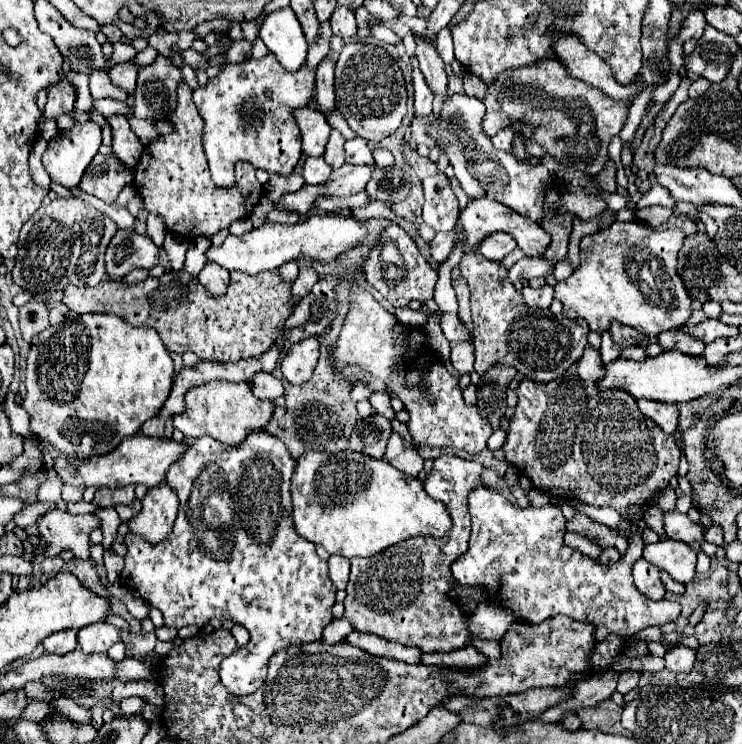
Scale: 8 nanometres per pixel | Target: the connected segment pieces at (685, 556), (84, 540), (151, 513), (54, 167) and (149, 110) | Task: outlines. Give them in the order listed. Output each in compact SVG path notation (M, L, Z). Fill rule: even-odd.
M667 539L653 545L645 545L643 559L681 583L689 583L695 575L697 555L693 549L689 549L687 543Z
M49 511L43 519L39 519L39 533L41 533L41 539L45 541L45 555L47 557L56 557L60 555L63 549L69 549L75 553L75 557L79 559L87 559L87 553L89 553L89 533L93 531L95 523L89 525L89 521L97 519L95 515L71 515L67 511Z
M163 483L147 491L143 509L139 515L135 515L135 519L131 519L129 529L131 533L143 535L151 543L157 543L159 539L165 539L167 533L171 533L177 509L179 509L177 493Z
M93 121L65 129L57 139L49 141L43 165L53 181L63 187L77 187L83 171L101 145L101 127Z
M159 55L151 65L139 71L133 115L137 119L167 121L177 109L177 87L183 83L181 69L169 57Z

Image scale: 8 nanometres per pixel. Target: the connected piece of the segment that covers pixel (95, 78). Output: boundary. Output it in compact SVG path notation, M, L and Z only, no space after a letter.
M93 71L91 79L89 79L89 89L91 89L93 99L103 99L103 97L111 97L117 101L127 99L127 93L123 89L111 85L107 71Z

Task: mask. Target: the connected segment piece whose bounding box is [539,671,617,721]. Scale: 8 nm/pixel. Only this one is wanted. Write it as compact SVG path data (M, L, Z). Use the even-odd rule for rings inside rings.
M613 671L595 675L587 681L579 681L579 683L575 683L573 697L547 709L539 719L541 721L561 721L563 713L567 713L567 711L575 711L577 707L593 707L593 705L609 699L611 693L615 691L615 685L617 685L617 673L613 673Z

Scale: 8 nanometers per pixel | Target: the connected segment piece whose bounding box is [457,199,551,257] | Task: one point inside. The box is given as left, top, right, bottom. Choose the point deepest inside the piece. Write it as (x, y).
(482, 217)

